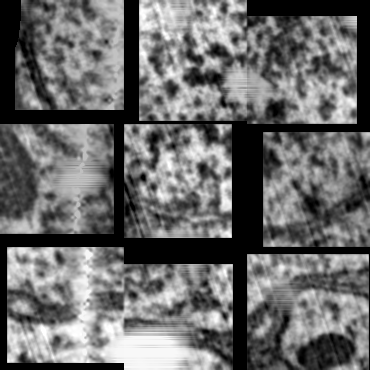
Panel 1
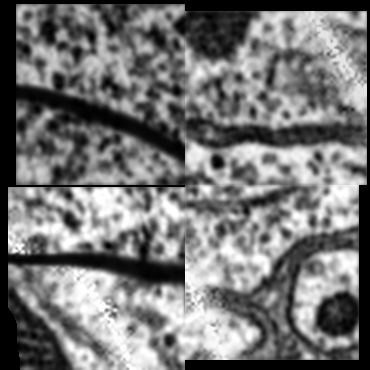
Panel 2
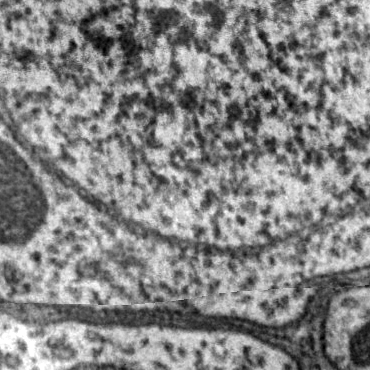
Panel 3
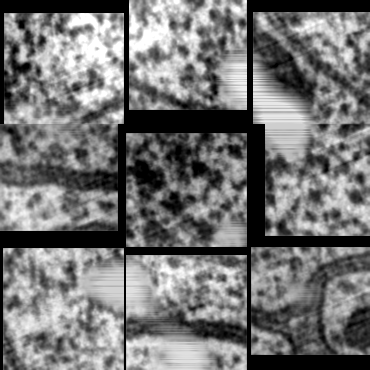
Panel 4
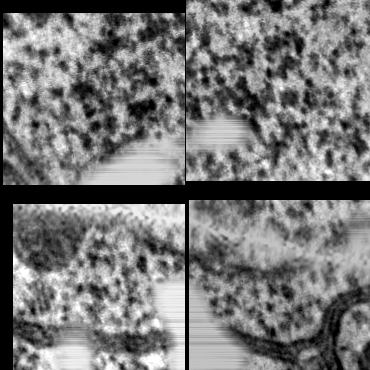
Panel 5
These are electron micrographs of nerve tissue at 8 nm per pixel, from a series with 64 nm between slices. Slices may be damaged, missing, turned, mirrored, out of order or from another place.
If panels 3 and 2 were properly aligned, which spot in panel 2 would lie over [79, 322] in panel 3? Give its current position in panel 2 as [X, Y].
[257, 144]

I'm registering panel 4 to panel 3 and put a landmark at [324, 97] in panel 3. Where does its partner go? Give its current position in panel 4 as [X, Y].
[354, 209]

